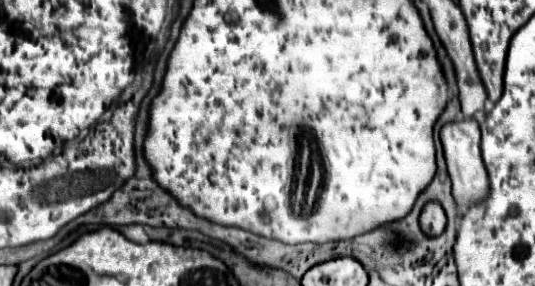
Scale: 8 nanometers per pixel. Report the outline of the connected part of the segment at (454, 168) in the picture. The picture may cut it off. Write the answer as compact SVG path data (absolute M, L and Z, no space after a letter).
M464 118L456 122L448 122L440 130L440 140L444 146L444 156L448 164L448 174L452 178L452 194L458 204L458 212L462 214L470 204L486 198L488 192L488 174L480 156L480 128L474 118Z

